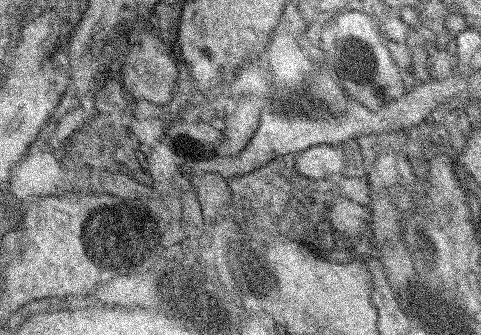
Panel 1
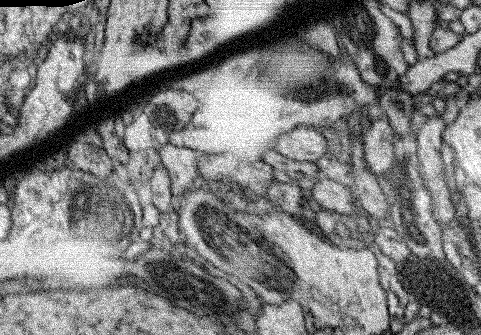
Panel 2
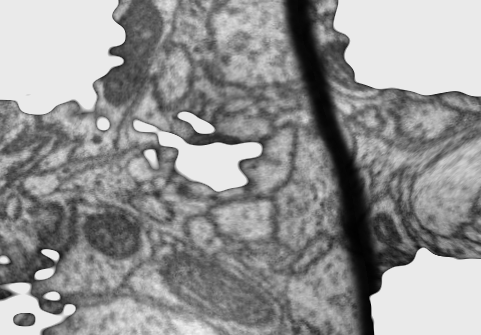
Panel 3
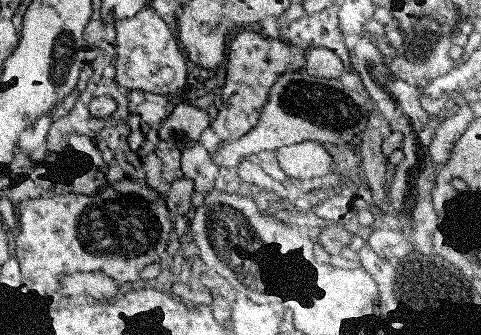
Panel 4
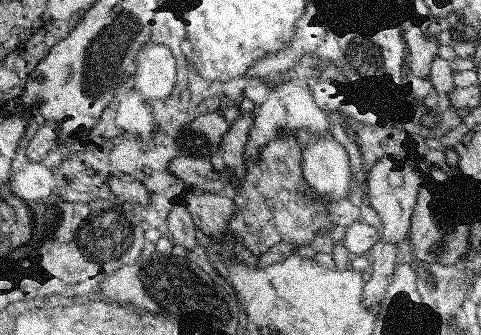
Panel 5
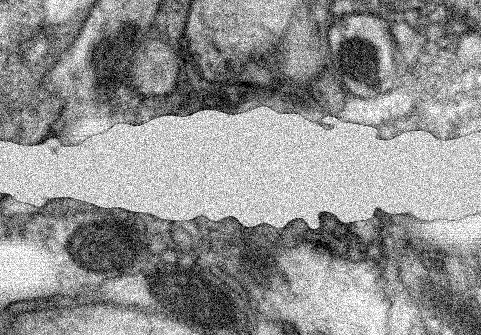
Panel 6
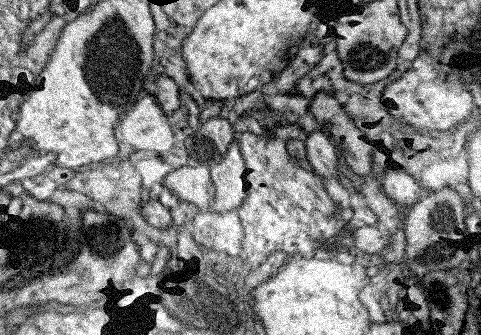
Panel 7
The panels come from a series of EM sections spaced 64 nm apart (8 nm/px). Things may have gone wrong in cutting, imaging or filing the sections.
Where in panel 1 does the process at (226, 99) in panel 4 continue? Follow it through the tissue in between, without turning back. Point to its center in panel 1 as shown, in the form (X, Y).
(242, 126)

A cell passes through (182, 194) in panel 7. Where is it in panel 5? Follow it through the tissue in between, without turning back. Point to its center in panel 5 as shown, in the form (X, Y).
(195, 173)

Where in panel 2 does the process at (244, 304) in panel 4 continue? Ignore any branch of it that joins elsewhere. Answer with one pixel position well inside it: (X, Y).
(283, 329)

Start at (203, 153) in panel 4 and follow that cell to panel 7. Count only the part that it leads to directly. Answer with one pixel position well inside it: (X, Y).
(225, 233)

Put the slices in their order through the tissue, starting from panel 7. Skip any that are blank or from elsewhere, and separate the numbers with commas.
7, 3, 5, 6, 1, 2, 4

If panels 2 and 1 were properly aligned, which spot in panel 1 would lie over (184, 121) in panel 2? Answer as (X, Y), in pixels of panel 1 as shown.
(206, 150)

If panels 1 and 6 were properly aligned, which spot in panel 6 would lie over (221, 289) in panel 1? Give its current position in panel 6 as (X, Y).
(225, 285)

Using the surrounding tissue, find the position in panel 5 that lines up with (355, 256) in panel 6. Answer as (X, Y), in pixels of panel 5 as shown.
(342, 267)

